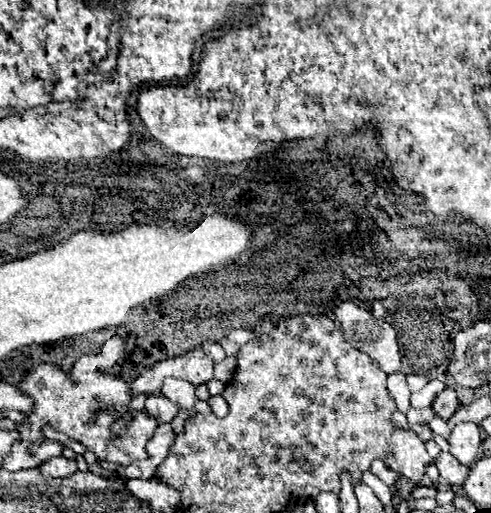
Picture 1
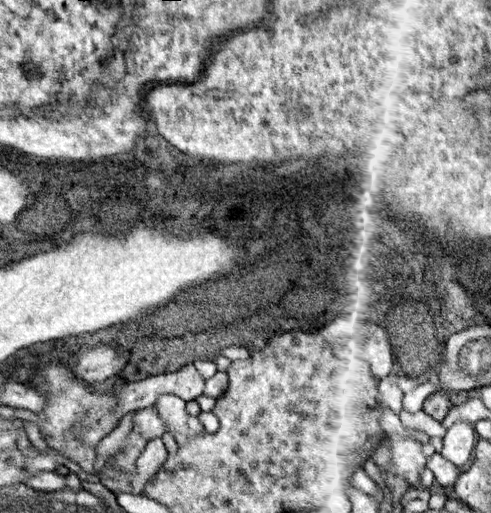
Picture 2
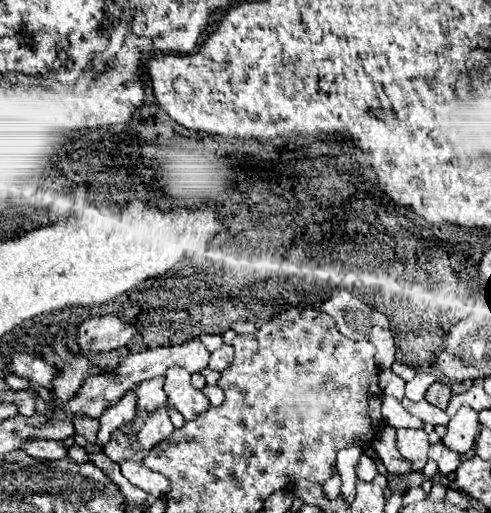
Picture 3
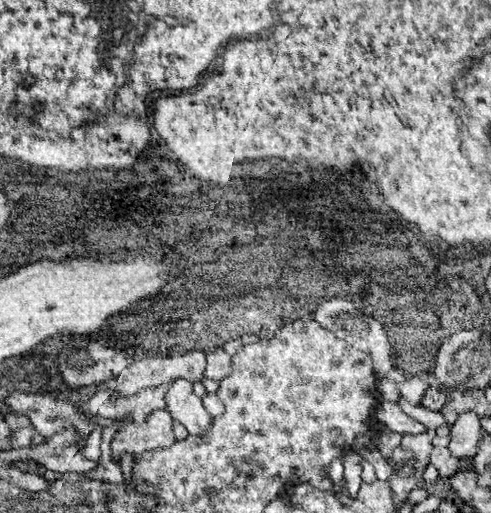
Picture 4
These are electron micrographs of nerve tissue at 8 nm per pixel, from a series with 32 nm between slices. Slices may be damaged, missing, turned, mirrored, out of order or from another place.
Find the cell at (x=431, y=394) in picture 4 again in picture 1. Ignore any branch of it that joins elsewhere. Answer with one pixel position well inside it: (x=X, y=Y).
(x=445, y=405)

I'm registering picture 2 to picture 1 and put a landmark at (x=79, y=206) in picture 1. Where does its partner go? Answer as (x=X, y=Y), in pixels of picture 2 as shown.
(x=85, y=204)

